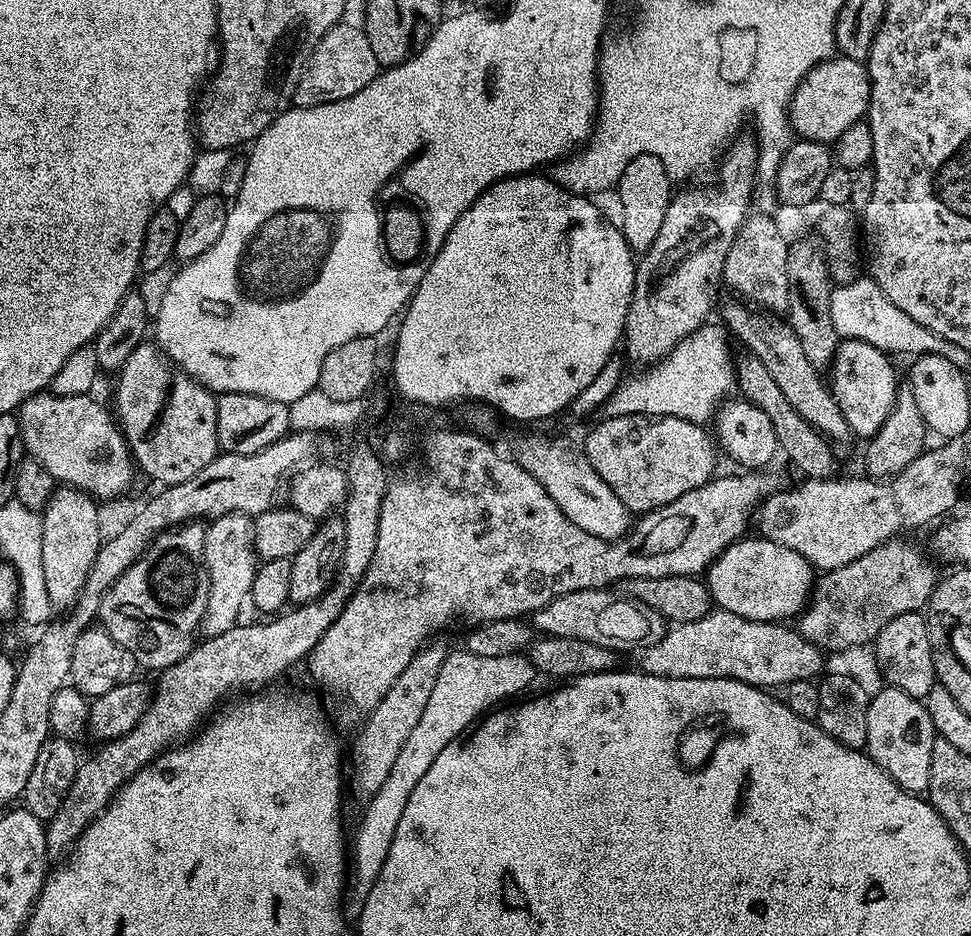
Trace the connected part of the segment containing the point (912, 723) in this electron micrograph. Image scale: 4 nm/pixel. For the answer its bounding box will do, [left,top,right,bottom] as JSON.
[866,687,938,793]

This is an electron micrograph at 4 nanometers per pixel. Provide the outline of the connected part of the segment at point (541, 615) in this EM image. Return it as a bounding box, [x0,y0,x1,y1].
[530,588,666,654]

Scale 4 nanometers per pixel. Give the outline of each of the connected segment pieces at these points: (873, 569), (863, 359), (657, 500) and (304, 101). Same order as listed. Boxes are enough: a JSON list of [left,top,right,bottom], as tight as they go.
[[798,538,937,653],[830,340,898,438],[582,416,718,514],[292,22,381,108]]

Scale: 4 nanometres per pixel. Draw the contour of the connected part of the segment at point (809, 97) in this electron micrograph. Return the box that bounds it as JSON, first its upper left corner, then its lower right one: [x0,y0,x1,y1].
[788,55,869,145]

